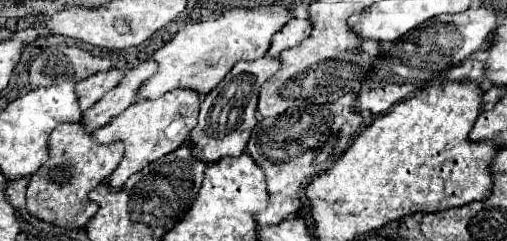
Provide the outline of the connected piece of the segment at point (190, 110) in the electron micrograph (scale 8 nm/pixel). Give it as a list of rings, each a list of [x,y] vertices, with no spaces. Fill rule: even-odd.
[[[176,89],[154,101],[138,101],[130,105],[126,111],[122,111],[114,121],[110,121],[110,125],[96,129],[92,133],[96,143],[110,145],[120,141],[124,145],[124,157],[120,165],[114,169],[114,173],[108,177],[108,187],[114,191],[122,189],[122,185],[132,173],[138,173],[148,163],[176,151],[188,137],[190,129],[196,125],[198,109],[200,109],[200,97],[196,93]]]

